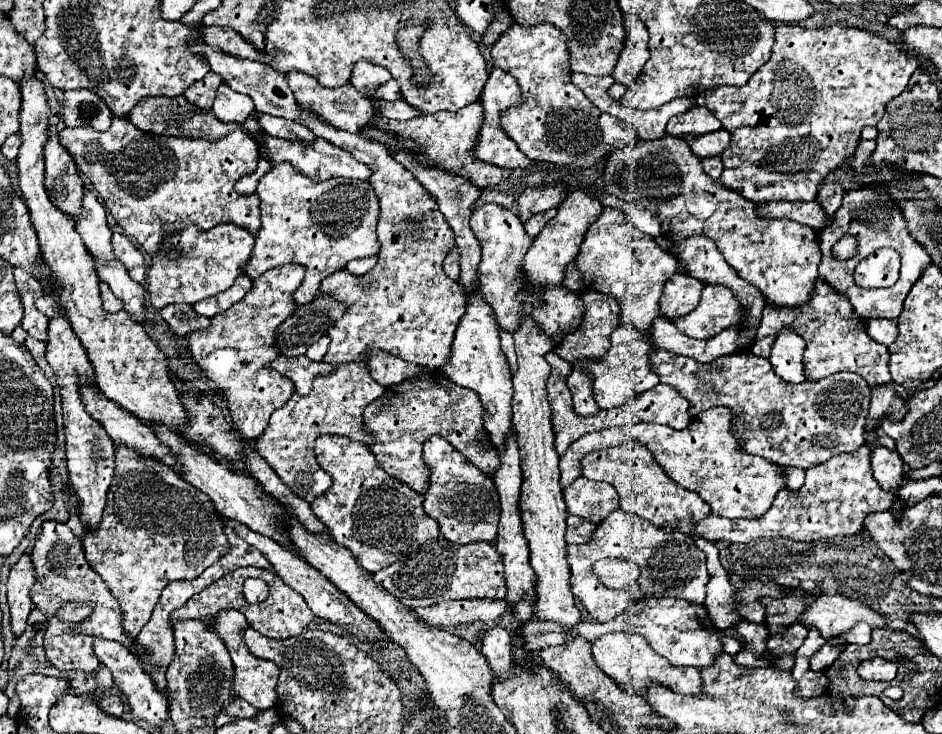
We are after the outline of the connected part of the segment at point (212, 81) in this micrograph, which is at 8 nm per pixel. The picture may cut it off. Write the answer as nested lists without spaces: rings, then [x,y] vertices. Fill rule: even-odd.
[[[210,71],[210,73],[208,73],[204,79],[200,79],[196,85],[188,87],[188,91],[184,91],[184,97],[186,97],[190,103],[194,103],[196,107],[208,111],[208,109],[212,109],[212,101],[214,101],[214,97],[216,97],[216,89],[218,89],[220,83],[222,83],[222,79],[220,79],[216,73]]]

